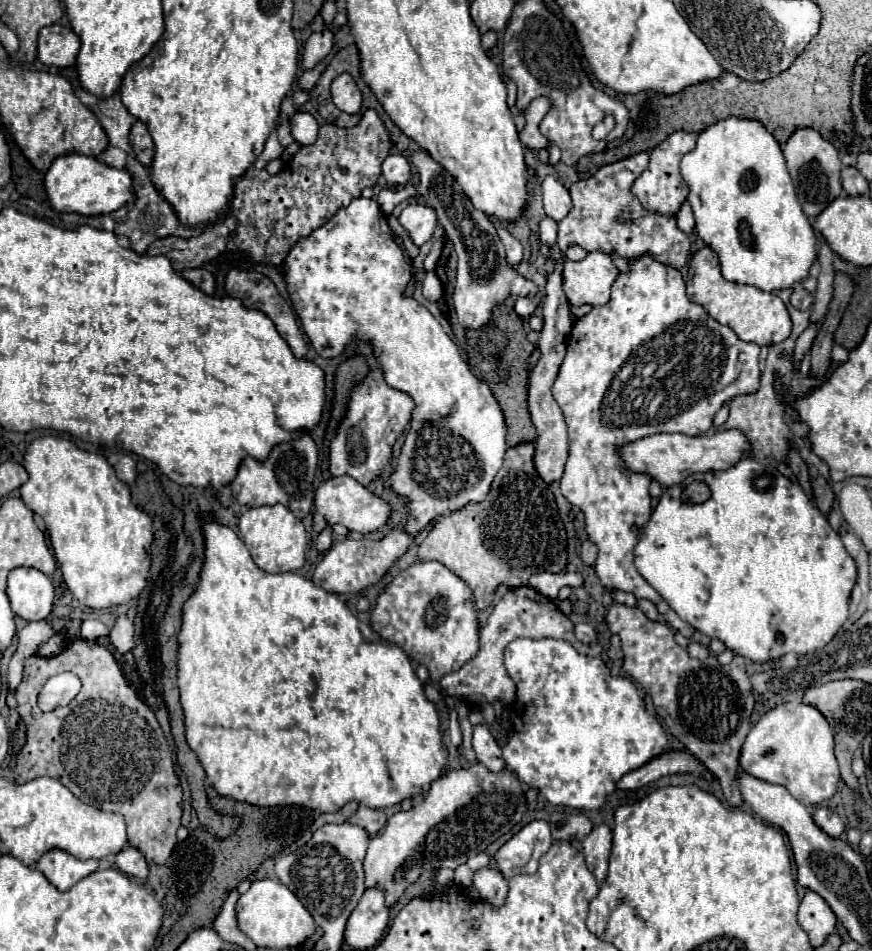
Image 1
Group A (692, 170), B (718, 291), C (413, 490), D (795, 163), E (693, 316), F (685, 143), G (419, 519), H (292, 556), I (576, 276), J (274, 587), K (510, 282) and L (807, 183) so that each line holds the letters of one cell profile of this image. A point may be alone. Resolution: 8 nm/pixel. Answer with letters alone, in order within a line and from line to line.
A
B
C G
D L
E
F
H
I
J
K

